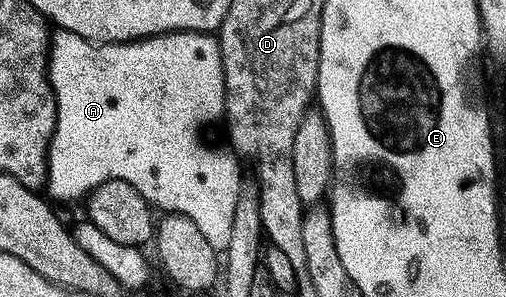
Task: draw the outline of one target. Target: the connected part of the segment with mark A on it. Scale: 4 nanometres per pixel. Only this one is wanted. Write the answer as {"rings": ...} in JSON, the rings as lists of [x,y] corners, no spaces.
{"rings":[[[58,29],[50,39],[48,68],[50,70],[50,85],[54,88],[58,114],[56,115],[54,134],[50,140],[50,155],[46,159],[45,192],[55,202],[78,200],[81,202],[95,189],[99,189],[105,181],[123,181],[132,187],[136,187],[136,191],[140,191],[142,198],[150,202],[155,210],[165,211],[166,213],[179,213],[188,219],[192,219],[192,223],[196,223],[196,227],[200,227],[200,231],[204,234],[204,239],[208,239],[208,243],[212,243],[214,249],[219,251],[226,250],[229,247],[232,219],[235,218],[236,199],[240,194],[244,173],[238,170],[239,158],[229,148],[223,147],[221,149],[218,145],[210,145],[209,139],[206,138],[206,128],[209,125],[216,124],[217,121],[219,124],[226,112],[224,67],[222,66],[222,52],[218,46],[217,36],[210,33],[175,31],[172,33],[159,33],[156,37],[144,37],[141,41],[95,43],[67,29]]]}

